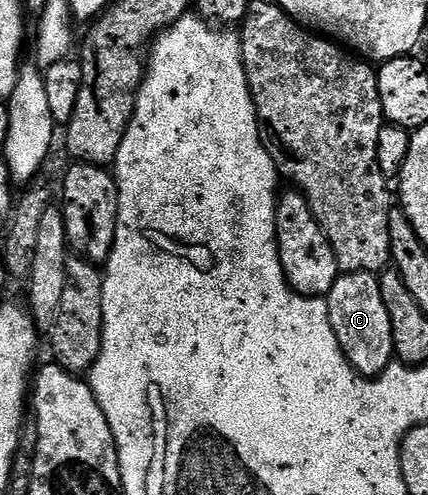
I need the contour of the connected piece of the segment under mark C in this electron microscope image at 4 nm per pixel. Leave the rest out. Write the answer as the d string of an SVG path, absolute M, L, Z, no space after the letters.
M344 273L336 279L326 295L329 323L337 335L337 343L345 359L362 377L377 377L393 363L393 323L389 323L389 307L381 299L379 277L374 273Z

